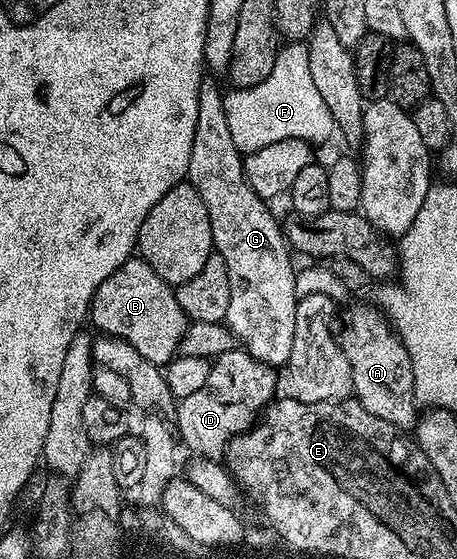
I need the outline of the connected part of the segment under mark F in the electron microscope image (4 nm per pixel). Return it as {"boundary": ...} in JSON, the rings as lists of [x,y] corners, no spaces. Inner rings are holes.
{"boundary":[[[294,44],[286,47],[288,49],[281,49],[276,55],[276,63],[270,72],[270,76],[266,76],[266,80],[262,80],[262,84],[257,86],[249,86],[247,88],[236,88],[224,94],[224,107],[226,108],[226,120],[230,124],[230,136],[234,136],[234,144],[244,154],[252,154],[255,150],[262,150],[270,144],[278,144],[279,142],[297,138],[302,142],[309,144],[317,144],[316,142],[324,142],[336,130],[336,122],[330,116],[330,108],[326,108],[326,100],[322,100],[322,96],[318,93],[318,87],[314,85],[314,80],[310,77],[310,60],[308,59],[308,47],[304,44]]]}

